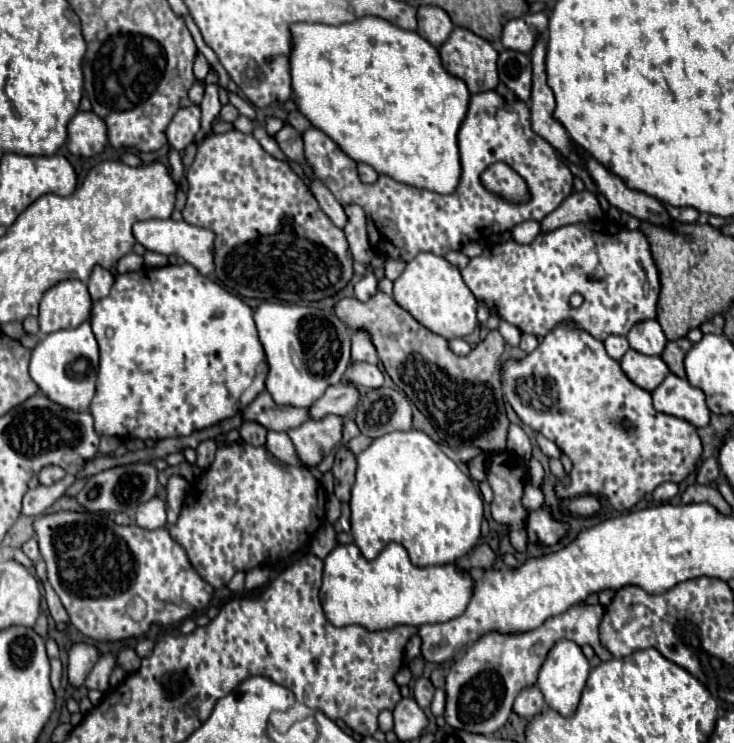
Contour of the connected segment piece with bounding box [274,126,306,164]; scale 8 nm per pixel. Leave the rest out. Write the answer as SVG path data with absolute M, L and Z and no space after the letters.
M284 126L274 138L276 138L278 146L282 148L282 152L286 154L286 158L290 158L298 164L306 164L306 162L302 162L302 136L292 126Z

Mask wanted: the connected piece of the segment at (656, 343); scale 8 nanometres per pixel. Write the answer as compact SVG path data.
M642 320L634 324L634 328L628 332L626 338L632 350L648 356L660 356L668 342L656 320Z

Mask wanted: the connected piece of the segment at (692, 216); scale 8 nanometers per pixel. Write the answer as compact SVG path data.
M666 206L666 210L668 210L670 218L676 220L676 222L694 222L698 218L698 214L700 214L694 208L674 208L674 206Z

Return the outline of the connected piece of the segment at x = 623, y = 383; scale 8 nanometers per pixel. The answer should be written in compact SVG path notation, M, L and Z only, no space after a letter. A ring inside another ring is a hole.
M560 322L544 336L532 354L524 360L508 360L506 366L500 366L500 370L504 396L520 420L532 430L544 434L548 440L556 442L556 446L572 460L572 482L568 486L570 498L592 494L604 500L612 510L624 512L646 494L654 492L656 486L670 480L680 484L696 470L702 454L696 428L686 420L656 412L650 392L636 386L622 372L620 364L606 354L604 344L592 338L586 330L576 328L574 322Z

